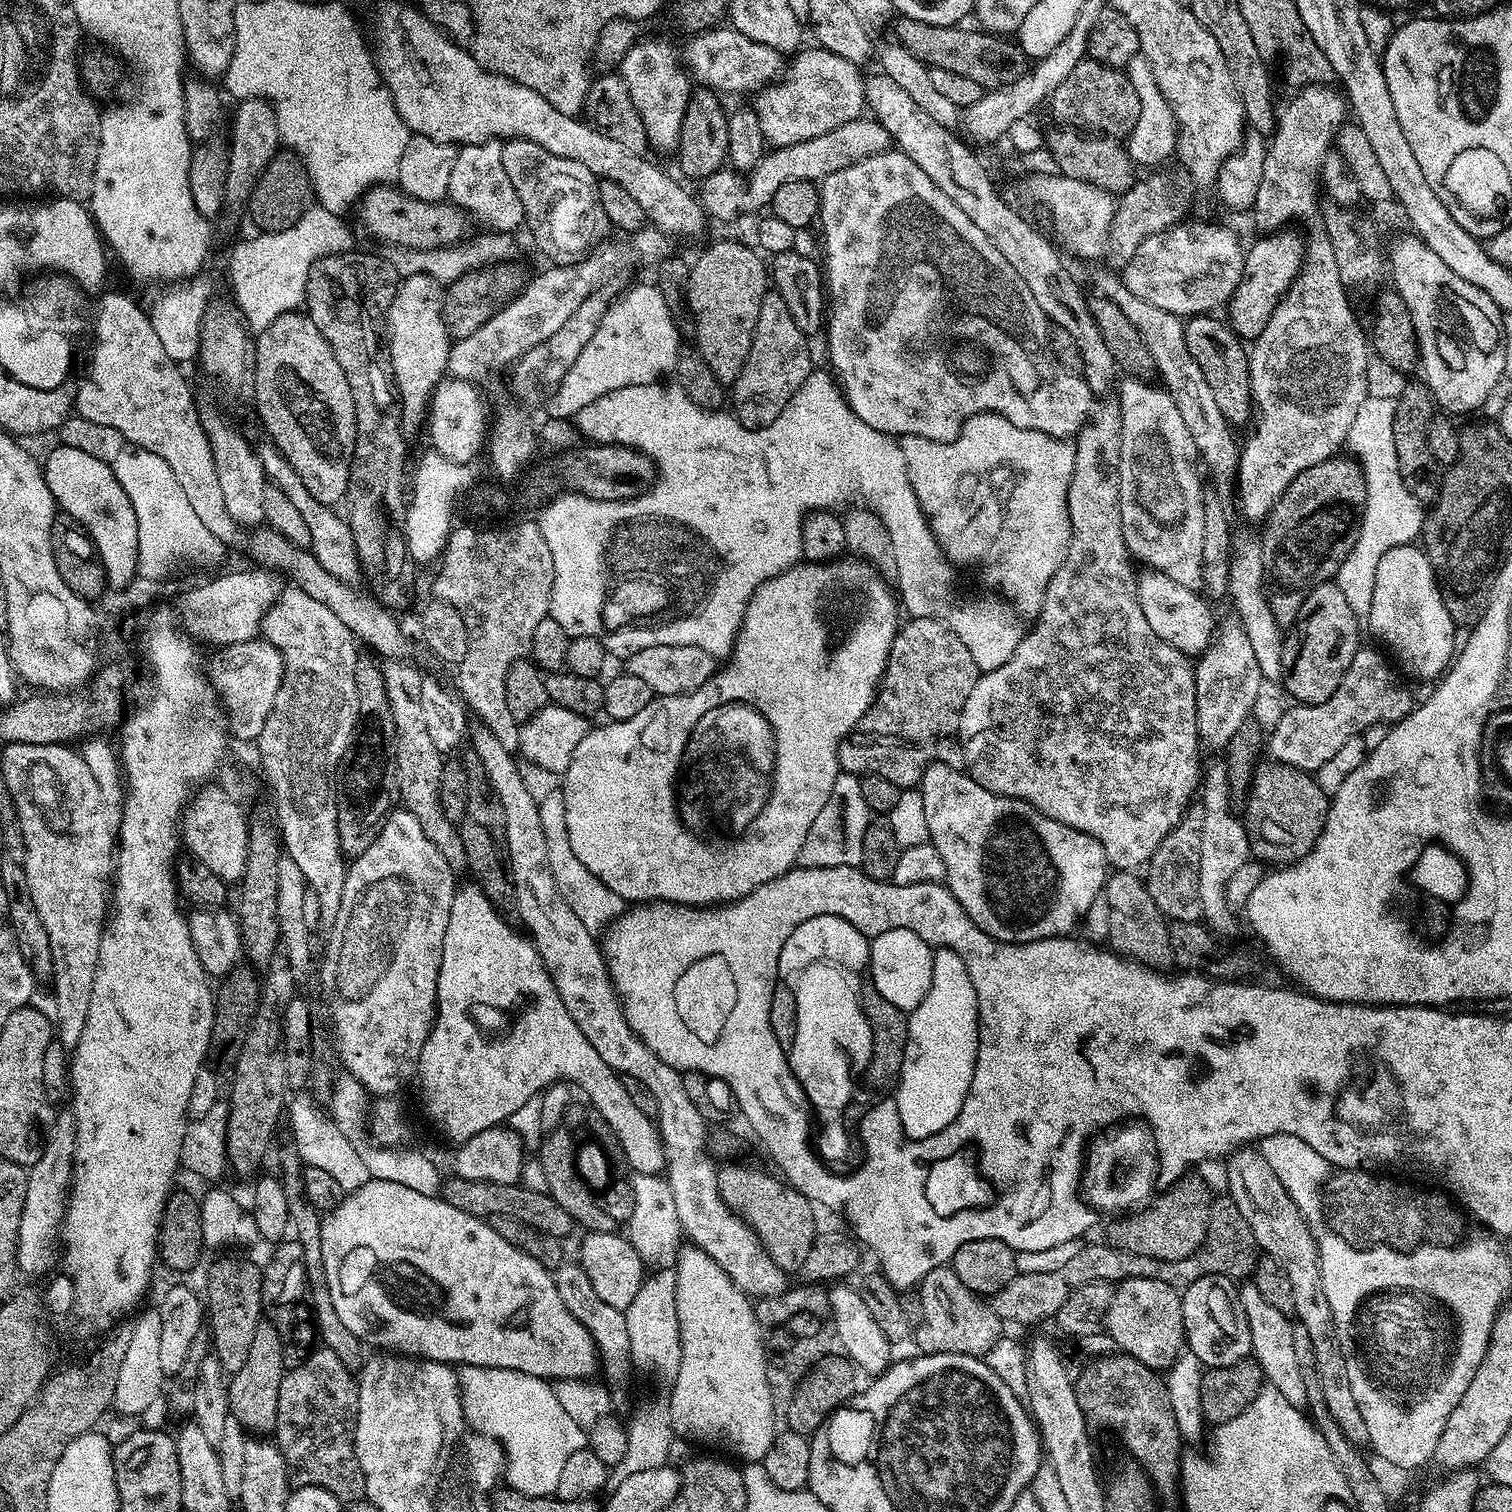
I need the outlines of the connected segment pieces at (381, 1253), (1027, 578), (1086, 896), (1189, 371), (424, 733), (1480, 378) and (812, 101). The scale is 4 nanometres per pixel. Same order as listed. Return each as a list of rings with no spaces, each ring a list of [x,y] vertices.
[[[369,1178],[366,1186],[347,1193],[344,1201],[321,1219],[320,1234],[322,1236],[322,1262],[326,1266],[326,1282],[330,1286],[330,1299],[334,1301],[334,1314],[338,1314],[338,1318],[342,1318],[342,1323],[350,1329],[350,1334],[354,1334],[359,1340],[363,1340],[365,1345],[372,1347],[373,1344],[376,1350],[387,1350],[392,1354],[403,1354],[421,1360],[433,1360],[439,1364],[447,1364],[449,1366],[469,1364],[470,1366],[486,1366],[487,1368],[501,1368],[502,1370],[518,1370],[522,1374],[534,1374],[538,1378],[549,1382],[566,1379],[587,1381],[589,1378],[595,1377],[592,1375],[595,1374],[596,1368],[598,1369],[596,1343],[594,1342],[594,1338],[590,1338],[590,1330],[586,1330],[586,1326],[582,1326],[582,1322],[578,1322],[578,1318],[574,1318],[574,1314],[570,1314],[570,1310],[566,1310],[562,1298],[558,1295],[555,1275],[549,1271],[545,1264],[538,1262],[534,1258],[530,1258],[530,1254],[518,1250],[518,1246],[506,1242],[506,1238],[502,1238],[502,1234],[498,1234],[498,1230],[494,1230],[487,1219],[466,1214],[466,1210],[458,1210],[458,1206],[450,1206],[450,1202],[446,1202],[439,1195],[427,1196],[426,1194],[418,1194],[417,1190],[410,1190],[409,1187],[399,1185],[398,1182],[380,1181]]]
[[[983,412],[974,418],[970,418],[962,426],[958,439],[951,440],[948,444],[934,442],[930,438],[918,438],[917,436],[901,436],[899,442],[902,454],[908,463],[910,486],[914,486],[914,494],[922,506],[930,530],[942,546],[948,561],[961,569],[963,569],[962,567],[980,568],[981,578],[990,587],[997,588],[1000,591],[997,593],[1007,600],[1021,617],[1035,618],[1042,610],[1042,602],[1046,598],[1046,586],[1050,586],[1050,578],[1054,578],[1058,566],[1062,566],[1062,562],[1070,550],[1072,527],[1068,513],[1068,491],[1070,490],[1070,478],[1074,474],[1075,447],[1068,440],[1059,440],[1050,434],[1042,434],[1038,430],[1026,430],[1022,426],[1014,426],[1014,422],[1010,422],[993,412]]]
[[[933,762],[925,770],[924,777],[919,782],[918,791],[922,794],[922,806],[926,806],[926,823],[930,825],[929,841],[938,850],[938,854],[942,854],[942,862],[946,862],[946,887],[952,891],[954,898],[958,898],[962,910],[966,910],[966,914],[970,914],[974,926],[978,926],[983,932],[990,934],[990,938],[1001,940],[1007,944],[1025,944],[1035,940],[1049,940],[1055,936],[1068,936],[1071,928],[1075,924],[1077,927],[1083,921],[1086,910],[1090,910],[1090,902],[1094,902],[1094,898],[1102,895],[1104,881],[1110,875],[1110,865],[1100,843],[1090,834],[1074,830],[1054,818],[1042,814],[1024,800],[994,794],[990,790],[986,790],[986,786],[974,782],[967,771],[940,763]]]
[[[1107,271],[1097,274],[1095,291],[1117,304],[1122,314],[1130,318],[1134,330],[1142,334],[1142,342],[1146,342],[1146,350],[1150,350],[1150,356],[1154,358],[1159,383],[1174,398],[1174,406],[1178,406],[1178,414],[1182,414],[1182,422],[1186,422],[1186,430],[1190,430],[1190,438],[1194,438],[1199,459],[1202,464],[1204,460],[1203,467],[1206,472],[1208,467],[1208,472],[1216,483],[1215,491],[1220,494],[1227,488],[1229,491],[1236,483],[1236,467],[1240,464],[1238,440],[1236,444],[1232,437],[1233,425],[1228,423],[1222,410],[1218,410],[1218,401],[1206,382],[1206,374],[1202,374],[1198,362],[1190,358],[1190,350],[1186,348],[1185,321],[1170,314],[1170,310],[1162,310],[1162,306],[1150,306],[1150,302],[1130,294],[1121,277],[1115,271]]]
[[[392,658],[383,665],[386,694],[389,698],[390,714],[393,715],[395,733],[395,768],[397,776],[398,800],[407,811],[422,822],[422,830],[434,846],[448,860],[454,870],[463,869],[467,865],[466,850],[462,846],[460,829],[450,817],[444,813],[440,805],[440,779],[444,776],[445,757],[434,746],[430,733],[426,730],[426,717],[422,711],[422,682],[425,673],[420,673],[404,658]]]
[[[1407,234],[1400,236],[1386,252],[1386,264],[1392,267],[1391,287],[1406,302],[1410,310],[1412,325],[1416,331],[1418,345],[1418,368],[1424,376],[1423,383],[1427,384],[1432,399],[1440,404],[1445,413],[1472,412],[1480,408],[1492,396],[1492,391],[1499,386],[1500,380],[1505,379],[1504,367],[1506,366],[1506,354],[1504,353],[1504,325],[1505,317],[1500,307],[1486,294],[1486,290],[1478,290],[1478,286],[1470,286],[1466,278],[1458,278],[1426,242],[1422,242],[1419,236]]]
[[[805,47],[791,57],[783,78],[755,93],[758,126],[772,148],[785,148],[818,138],[818,134],[826,134],[846,122],[861,119],[865,111],[865,73],[860,73],[863,71],[857,65],[830,50],[811,47]]]

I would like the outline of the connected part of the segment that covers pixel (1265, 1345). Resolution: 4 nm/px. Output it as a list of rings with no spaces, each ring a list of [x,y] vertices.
[[[1244,1282],[1239,1285],[1238,1299],[1240,1301],[1240,1311],[1244,1313],[1244,1320],[1248,1324],[1248,1333],[1250,1334],[1250,1342],[1252,1343],[1251,1355],[1254,1357],[1260,1369],[1264,1371],[1264,1379],[1271,1387],[1278,1390],[1278,1394],[1282,1394],[1282,1398],[1286,1398],[1286,1402],[1290,1402],[1290,1406],[1301,1410],[1308,1408],[1308,1394],[1306,1382],[1302,1382],[1302,1374],[1298,1366],[1298,1354],[1294,1354],[1294,1334],[1292,1333],[1293,1321],[1282,1314],[1282,1310],[1277,1310],[1275,1306],[1270,1306],[1270,1302],[1266,1302],[1266,1298],[1262,1298],[1258,1286],[1254,1282]]]

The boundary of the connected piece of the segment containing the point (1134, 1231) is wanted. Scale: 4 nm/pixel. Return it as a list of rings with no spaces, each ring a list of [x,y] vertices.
[[[1196,1174],[1181,1176],[1171,1188],[1161,1191],[1160,1197],[1157,1195],[1135,1214],[1124,1214],[1116,1218],[1120,1220],[1114,1221],[1108,1228],[1107,1239],[1110,1243],[1123,1252],[1142,1254],[1155,1260],[1190,1258],[1190,1254],[1197,1252],[1208,1237],[1208,1223],[1214,1199],[1214,1193],[1208,1189],[1207,1182],[1200,1176],[1192,1175]]]

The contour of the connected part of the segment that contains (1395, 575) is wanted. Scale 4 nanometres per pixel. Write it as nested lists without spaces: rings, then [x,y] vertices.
[[[1403,544],[1382,554],[1378,574],[1374,574],[1374,598],[1370,602],[1366,628],[1386,647],[1392,648],[1395,663],[1416,680],[1435,681],[1444,675],[1454,659],[1454,634],[1458,625],[1450,618],[1440,589],[1436,571],[1423,547]]]

